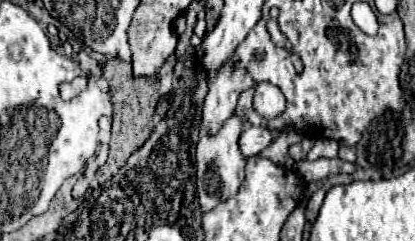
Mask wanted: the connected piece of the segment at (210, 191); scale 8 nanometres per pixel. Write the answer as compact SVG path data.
M234 113L222 123L222 127L214 135L202 135L196 145L196 187L202 211L210 211L210 207L216 207L222 199L234 195L234 191L238 191L244 179L246 157L238 147L242 129L244 129L244 119L242 115Z

